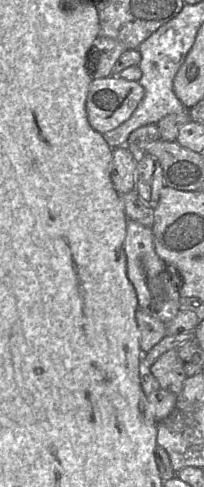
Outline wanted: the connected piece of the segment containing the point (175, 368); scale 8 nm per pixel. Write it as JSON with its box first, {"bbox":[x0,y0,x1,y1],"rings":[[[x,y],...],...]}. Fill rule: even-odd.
{"bbox":[151,349,188,395],"rings":[[[176,349],[162,354],[152,365],[151,372],[159,382],[161,388],[178,395],[188,376],[184,371],[182,359]]]}

